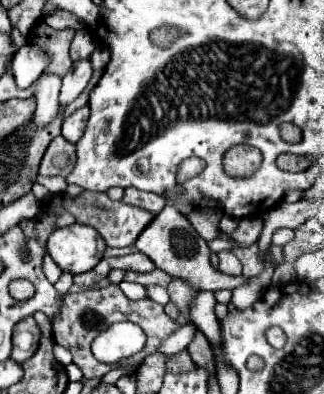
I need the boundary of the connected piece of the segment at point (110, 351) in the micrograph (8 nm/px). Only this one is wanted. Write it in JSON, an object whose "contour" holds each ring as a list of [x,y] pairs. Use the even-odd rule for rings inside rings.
{"contour":[[[117,323],[99,333],[91,345],[93,355],[101,363],[115,365],[137,355],[145,347],[145,333],[133,323]]]}

